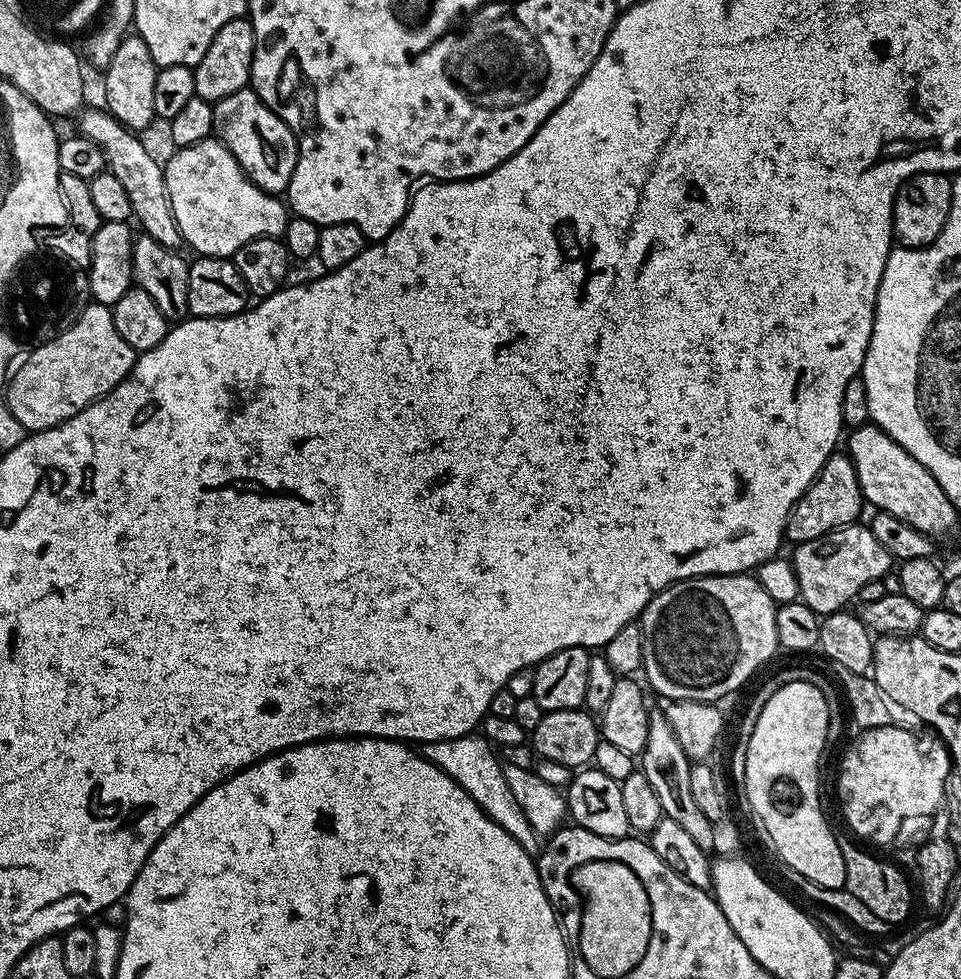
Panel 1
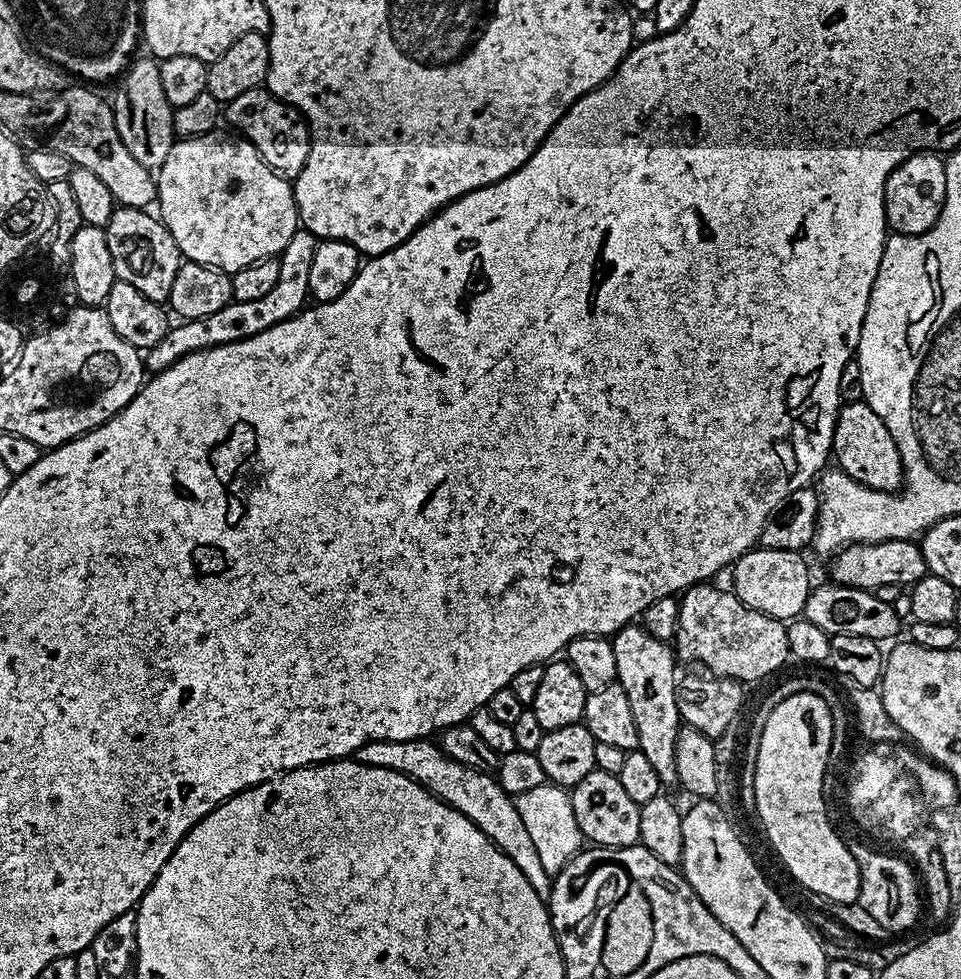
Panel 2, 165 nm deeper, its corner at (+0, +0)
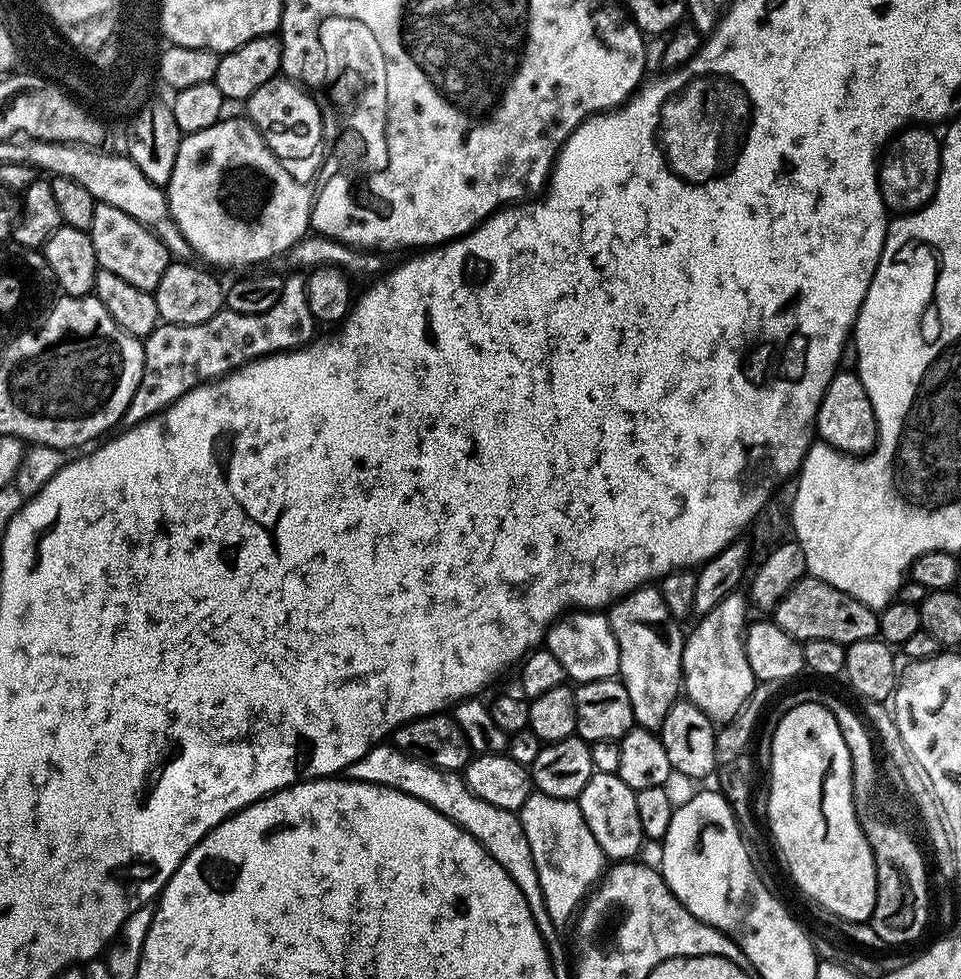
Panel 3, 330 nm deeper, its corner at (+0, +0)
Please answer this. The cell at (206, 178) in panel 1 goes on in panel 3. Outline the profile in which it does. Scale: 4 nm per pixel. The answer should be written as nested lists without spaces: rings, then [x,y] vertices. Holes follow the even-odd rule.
[[[243,115],[222,118],[214,126],[210,126],[206,130],[198,130],[197,132],[189,132],[181,139],[178,146],[178,158],[174,158],[174,174],[170,174],[170,182],[166,186],[168,194],[168,205],[170,206],[170,214],[174,218],[174,222],[178,226],[178,230],[182,230],[182,238],[186,238],[186,242],[191,246],[193,253],[198,257],[201,256],[209,265],[221,264],[224,268],[240,268],[243,264],[260,264],[263,260],[272,260],[275,256],[287,253],[296,247],[301,240],[305,239],[308,223],[312,220],[312,212],[314,213],[314,200],[288,200],[288,190],[292,188],[288,184],[288,176],[280,169],[280,165],[273,160],[274,153],[266,146],[266,142],[262,138],[262,134],[252,124],[252,121]]]

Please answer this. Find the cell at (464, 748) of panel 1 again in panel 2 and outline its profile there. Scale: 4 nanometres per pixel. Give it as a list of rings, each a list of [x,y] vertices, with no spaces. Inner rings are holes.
[[[435,739],[422,740],[371,740],[362,745],[354,758],[360,764],[366,766],[382,766],[390,770],[398,770],[406,774],[411,780],[418,781],[427,791],[433,792],[439,800],[444,800],[454,810],[466,814],[486,838],[490,838],[522,870],[526,882],[534,886],[534,894],[547,898],[552,892],[552,876],[542,866],[538,858],[538,849],[534,847],[534,841],[530,838],[522,817],[518,815],[516,802],[509,796],[506,790],[496,781],[495,775],[482,770],[474,770],[470,766],[462,766],[462,762],[456,762],[440,748]]]

